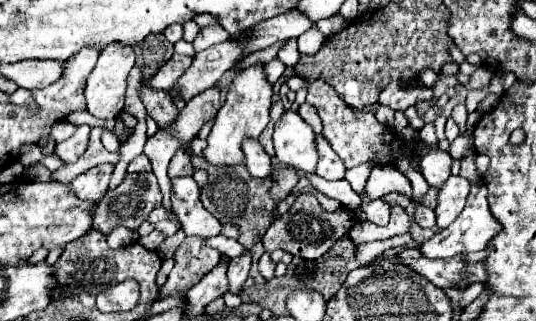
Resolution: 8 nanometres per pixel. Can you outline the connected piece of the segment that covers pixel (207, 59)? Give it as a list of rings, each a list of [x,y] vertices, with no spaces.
[[[238,41],[218,43],[200,51],[184,75],[168,89],[170,99],[180,95],[184,101],[190,101],[190,97],[196,97],[204,89],[214,87],[222,73],[234,65],[234,57],[240,53],[242,45],[238,45]]]

